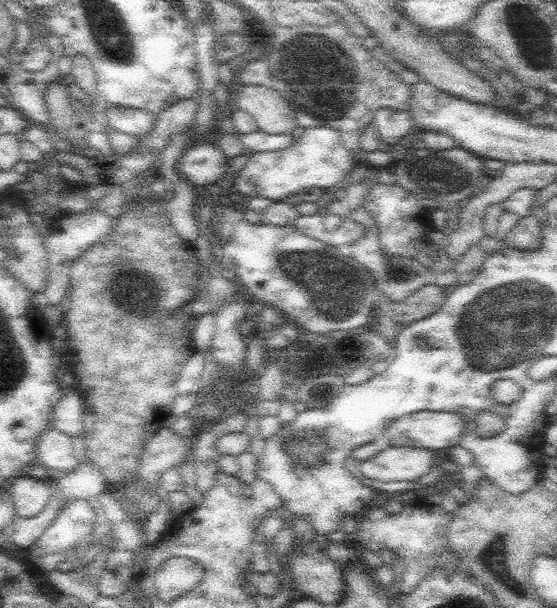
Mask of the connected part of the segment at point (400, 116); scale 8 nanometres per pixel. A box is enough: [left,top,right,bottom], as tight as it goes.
[374,108,414,146]

